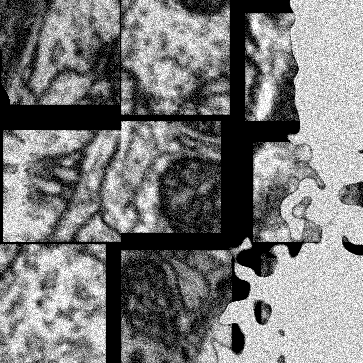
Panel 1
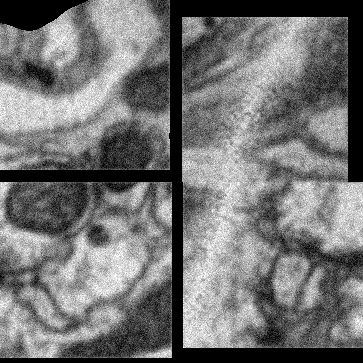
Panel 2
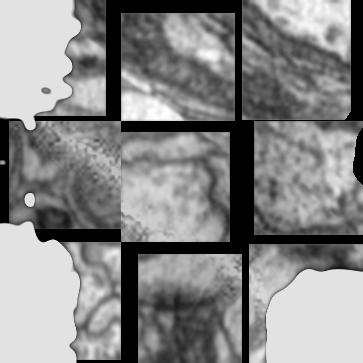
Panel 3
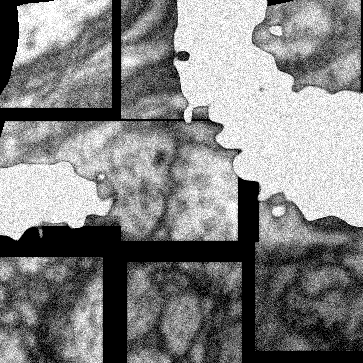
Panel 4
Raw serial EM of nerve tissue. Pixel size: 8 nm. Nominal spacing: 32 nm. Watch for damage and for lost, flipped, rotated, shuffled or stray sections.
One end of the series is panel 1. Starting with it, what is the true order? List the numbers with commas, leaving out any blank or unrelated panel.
1, 2, 3, 4

